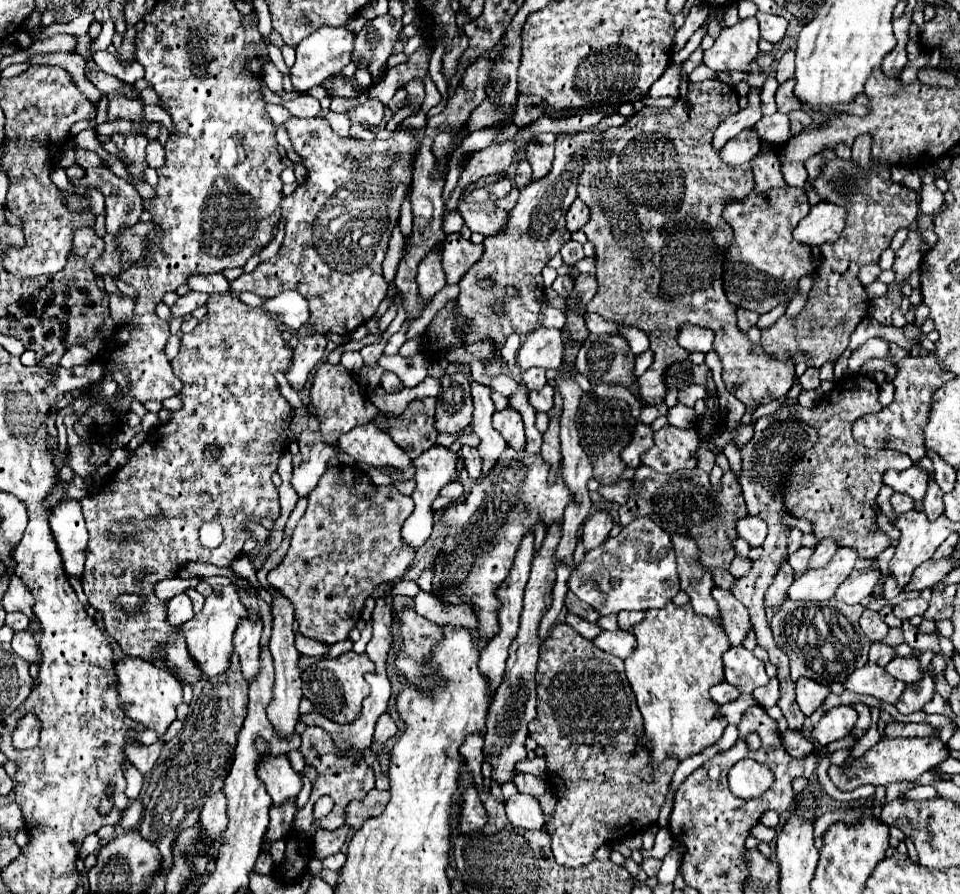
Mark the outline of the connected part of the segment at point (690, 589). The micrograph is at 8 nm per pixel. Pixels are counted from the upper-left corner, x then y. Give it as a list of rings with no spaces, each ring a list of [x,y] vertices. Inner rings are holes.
[[[671,535],[671,543],[677,555],[681,589],[689,595],[689,603],[695,613],[719,619],[719,607],[711,597],[711,589],[715,587],[711,573],[699,561],[699,545],[691,535]]]

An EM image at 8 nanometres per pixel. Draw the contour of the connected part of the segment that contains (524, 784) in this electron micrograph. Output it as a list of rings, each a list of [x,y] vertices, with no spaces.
[[[517,773],[513,777],[513,783],[517,785],[519,793],[527,793],[527,795],[537,797],[537,799],[549,791],[549,785],[543,779],[539,779],[535,775],[529,775],[529,773]]]

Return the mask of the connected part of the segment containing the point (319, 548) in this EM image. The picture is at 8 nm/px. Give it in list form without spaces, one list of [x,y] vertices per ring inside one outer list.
[[[349,465],[327,467],[325,475],[319,479],[319,485],[309,493],[307,511],[295,527],[285,559],[281,561],[281,565],[267,573],[267,583],[273,589],[279,589],[295,605],[295,615],[305,637],[311,637],[325,645],[347,639],[349,631],[361,619],[365,599],[371,597],[381,583],[391,583],[405,573],[405,569],[413,563],[415,551],[403,545],[401,527],[411,511],[411,497],[399,495],[389,487],[373,485],[363,469]]]

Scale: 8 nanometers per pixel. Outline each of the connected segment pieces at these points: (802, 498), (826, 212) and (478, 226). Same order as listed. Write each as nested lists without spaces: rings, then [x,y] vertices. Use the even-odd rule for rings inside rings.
[[[863,373],[845,375],[843,379],[839,379],[835,389],[811,409],[791,405],[791,413],[795,415],[795,419],[801,419],[817,429],[819,443],[811,451],[807,451],[803,459],[795,463],[795,467],[789,471],[789,477],[785,481],[787,509],[795,517],[805,517],[813,521],[813,533],[819,539],[833,537],[839,545],[855,549],[859,557],[877,557],[883,549],[891,545],[891,539],[875,525],[875,497],[883,487],[883,471],[907,469],[913,465],[907,453],[887,449],[877,451],[855,443],[851,435],[853,423],[865,414],[879,411],[879,387],[869,375]]]
[[[819,201],[811,207],[809,215],[799,221],[793,237],[807,245],[821,245],[825,241],[837,241],[847,223],[847,209],[829,201]]]
[[[459,201],[459,211],[465,219],[465,225],[475,233],[483,233],[483,235],[489,237],[489,235],[499,233],[499,229],[507,227],[509,213],[499,209],[493,203],[465,203],[465,201]]]

